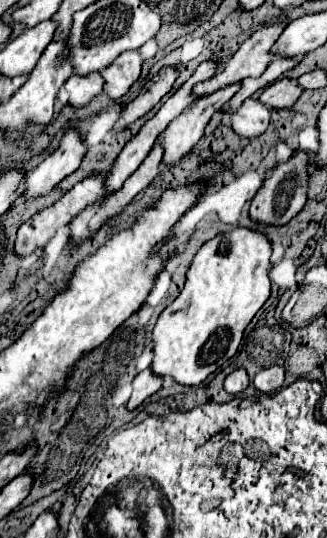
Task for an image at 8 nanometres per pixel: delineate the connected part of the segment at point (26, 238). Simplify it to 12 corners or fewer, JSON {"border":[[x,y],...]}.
{"border":[[90,174],[18,230],[16,252],[48,244],[104,192],[106,174]]}

